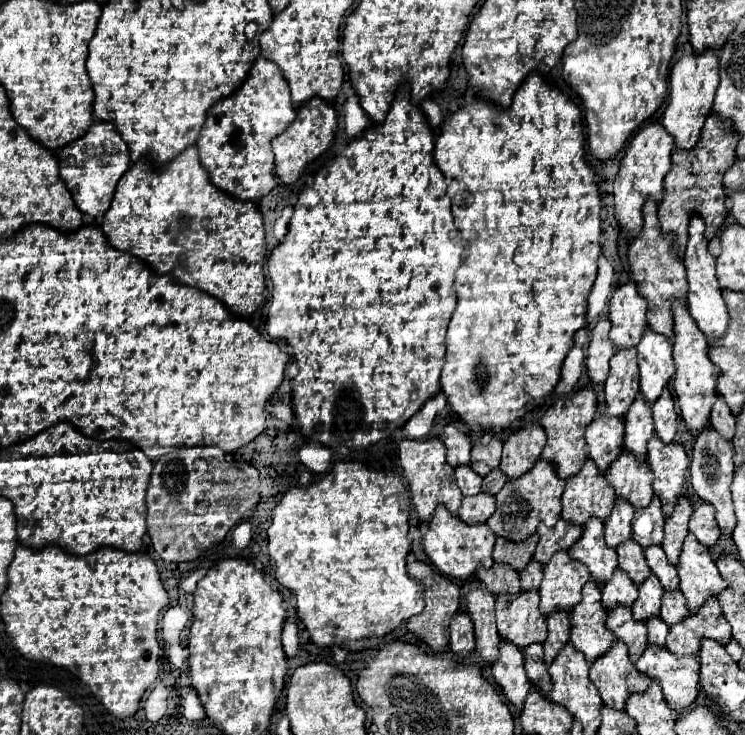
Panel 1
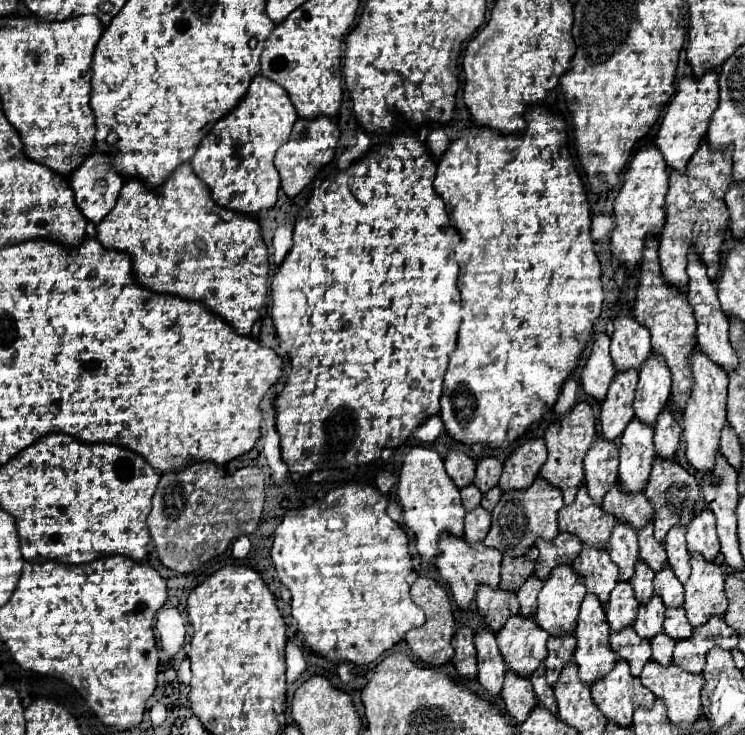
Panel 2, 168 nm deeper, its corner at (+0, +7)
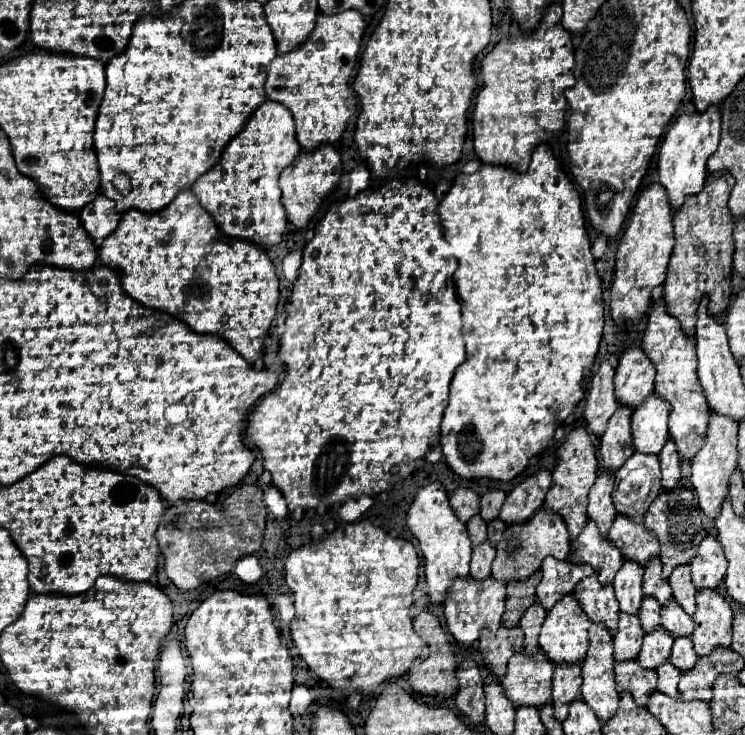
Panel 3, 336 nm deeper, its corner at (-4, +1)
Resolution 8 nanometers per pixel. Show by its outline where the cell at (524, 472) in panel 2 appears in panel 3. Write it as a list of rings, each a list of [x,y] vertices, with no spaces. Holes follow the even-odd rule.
[[[540,469],[536,475],[524,479],[506,497],[500,519],[506,525],[522,523],[522,521],[530,519],[544,505],[544,497],[546,497],[550,485],[552,485],[552,477],[550,477],[550,471],[546,471],[546,469]]]

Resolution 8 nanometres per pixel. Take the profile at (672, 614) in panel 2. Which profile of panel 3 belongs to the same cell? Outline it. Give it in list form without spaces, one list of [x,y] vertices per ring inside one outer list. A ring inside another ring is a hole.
[[[676,637],[672,655],[670,655],[670,663],[680,671],[688,671],[696,665],[696,661],[698,661],[698,655],[694,653],[690,637]]]

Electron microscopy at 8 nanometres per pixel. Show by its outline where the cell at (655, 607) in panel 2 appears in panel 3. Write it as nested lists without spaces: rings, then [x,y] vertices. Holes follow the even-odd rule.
[[[662,627],[652,631],[650,635],[644,635],[644,645],[638,655],[638,663],[644,669],[658,669],[658,665],[662,665],[662,661],[670,659],[672,641],[674,639]]]

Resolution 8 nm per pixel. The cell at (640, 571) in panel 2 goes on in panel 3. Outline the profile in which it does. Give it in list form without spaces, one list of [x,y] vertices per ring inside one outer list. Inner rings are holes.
[[[644,597],[642,607],[640,607],[640,611],[638,611],[638,619],[640,619],[640,623],[642,623],[644,633],[652,633],[652,631],[658,627],[658,623],[660,623],[660,621],[658,621],[658,609],[660,609],[660,605],[658,605],[656,599]]]

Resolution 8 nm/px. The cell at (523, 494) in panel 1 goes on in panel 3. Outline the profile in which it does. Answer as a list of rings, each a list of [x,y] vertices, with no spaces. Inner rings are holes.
[[[540,509],[530,521],[526,521],[522,525],[508,525],[506,527],[502,541],[496,547],[492,577],[496,581],[502,581],[502,583],[526,581],[528,577],[532,577],[540,569],[542,561],[548,555],[552,555],[560,561],[566,559],[568,549],[570,549],[568,543],[570,543],[570,535],[568,535],[568,529],[566,529],[562,517],[556,515],[556,513],[550,513],[546,509]]]

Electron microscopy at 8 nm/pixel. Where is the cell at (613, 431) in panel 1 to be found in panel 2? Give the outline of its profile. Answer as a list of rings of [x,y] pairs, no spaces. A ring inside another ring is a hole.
[[[598,435],[584,457],[586,487],[596,503],[602,503],[604,493],[618,479],[618,443]]]

